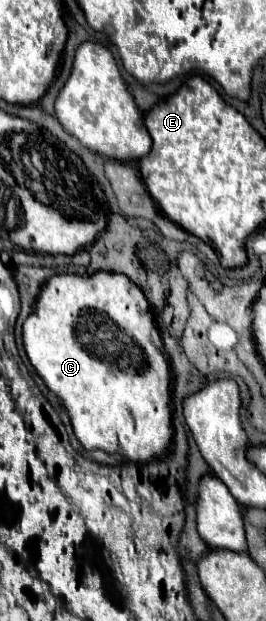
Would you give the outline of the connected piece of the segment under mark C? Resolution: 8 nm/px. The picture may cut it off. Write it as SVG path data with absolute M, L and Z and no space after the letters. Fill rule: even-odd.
M98 272L98 276L78 276L78 274L60 274L52 276L46 286L42 286L42 294L38 294L38 306L34 306L34 314L24 322L24 346L28 352L28 358L36 372L42 376L46 386L58 394L62 404L66 406L66 412L70 416L72 428L76 438L82 442L86 450L104 450L110 454L120 454L122 458L136 462L136 464L146 464L152 458L162 458L168 452L170 440L172 440L172 414L170 414L170 392L172 392L172 368L170 362L164 354L164 344L162 336L156 324L154 308L146 300L144 292L132 284L126 276L114 274L114 272Z

